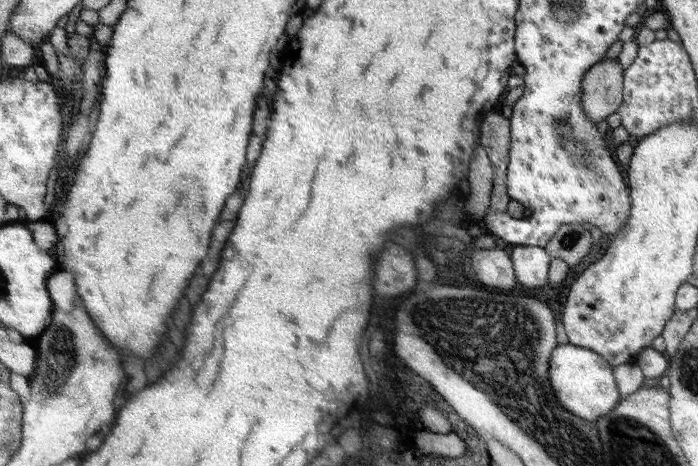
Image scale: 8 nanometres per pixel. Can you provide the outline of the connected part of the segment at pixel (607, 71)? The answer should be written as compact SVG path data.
M618 60L600 61L585 74L582 84L582 103L586 114L600 124L610 114L618 112L622 102L622 68Z

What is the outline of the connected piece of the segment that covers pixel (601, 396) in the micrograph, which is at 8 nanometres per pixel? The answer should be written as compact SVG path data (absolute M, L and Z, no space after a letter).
M570 343L553 350L550 362L550 378L554 378L554 394L566 410L573 411L578 418L596 422L620 404L622 394L613 368L594 350Z

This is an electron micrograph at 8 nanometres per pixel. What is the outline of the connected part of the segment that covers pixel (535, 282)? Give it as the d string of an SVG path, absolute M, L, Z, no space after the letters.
M514 246L510 258L517 282L527 287L548 285L551 258L545 248Z

